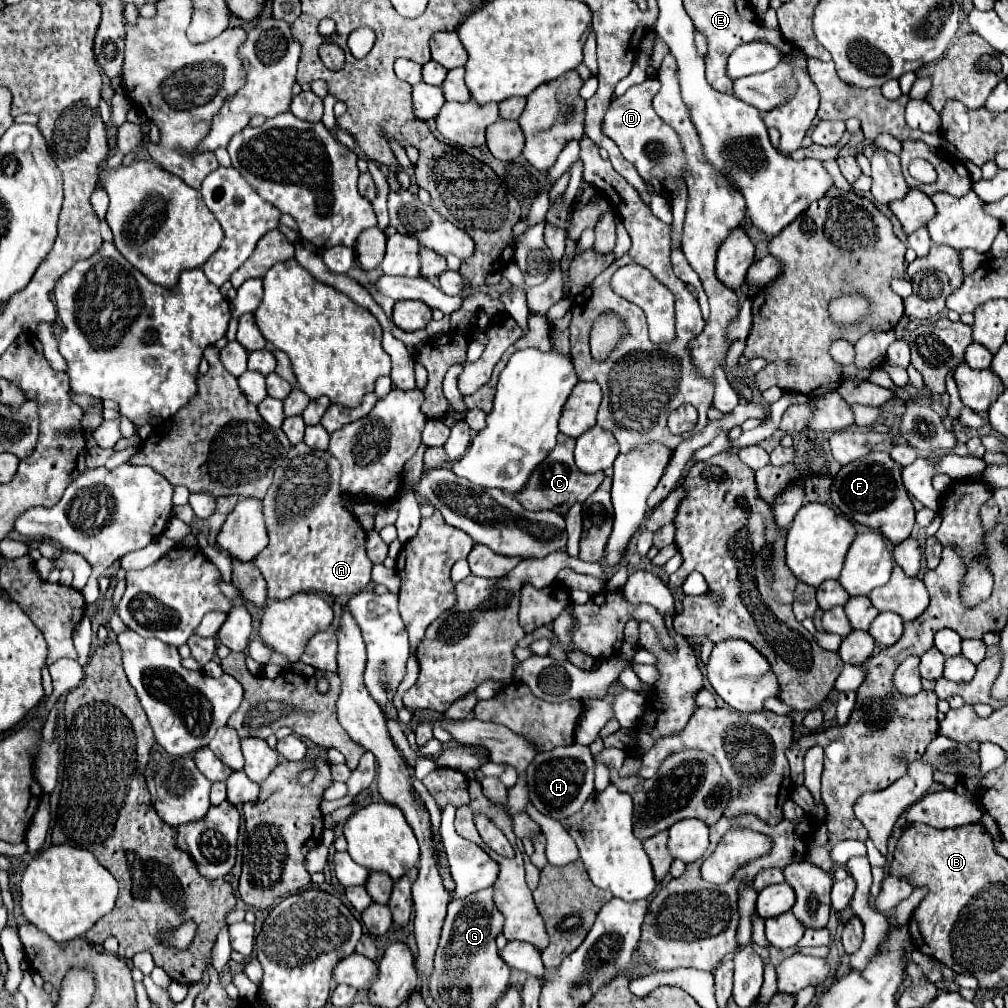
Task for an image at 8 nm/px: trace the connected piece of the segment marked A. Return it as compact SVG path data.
M306 443L294 445L282 465L274 473L274 481L266 493L264 517L270 543L254 557L254 565L262 571L268 583L268 599L288 599L298 591L322 591L328 595L354 595L370 585L372 561L366 557L366 533L348 509L342 507L342 493L338 489L338 461L328 451L310 449Z

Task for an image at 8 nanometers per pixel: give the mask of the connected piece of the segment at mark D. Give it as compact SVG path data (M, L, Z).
M646 79L640 85L630 87L622 97L616 97L604 117L604 133L616 141L622 155L638 169L644 181L656 183L656 191L672 201L674 191L672 179L682 175L682 149L678 145L678 135L664 125L664 121L652 109L652 99L658 93L658 79Z

